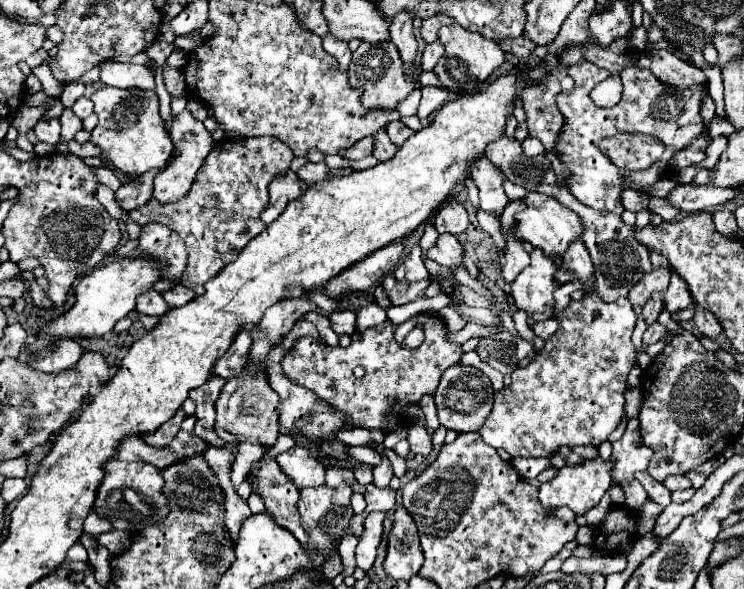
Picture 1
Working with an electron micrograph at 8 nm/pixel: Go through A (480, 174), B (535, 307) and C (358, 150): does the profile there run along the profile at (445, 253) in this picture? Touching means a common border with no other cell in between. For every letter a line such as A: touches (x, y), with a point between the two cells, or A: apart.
A: apart
B: apart
C: apart

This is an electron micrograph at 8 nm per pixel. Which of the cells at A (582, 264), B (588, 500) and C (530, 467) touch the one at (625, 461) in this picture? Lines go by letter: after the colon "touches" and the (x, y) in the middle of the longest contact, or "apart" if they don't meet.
A: apart
B: touches (611, 469)
C: apart

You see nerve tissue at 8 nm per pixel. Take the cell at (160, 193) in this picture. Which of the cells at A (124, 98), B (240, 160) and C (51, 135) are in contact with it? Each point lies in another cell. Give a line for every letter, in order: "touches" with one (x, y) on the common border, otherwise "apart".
A: touches (173, 150)
B: touches (190, 185)
C: apart

